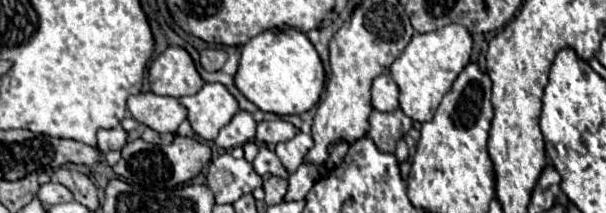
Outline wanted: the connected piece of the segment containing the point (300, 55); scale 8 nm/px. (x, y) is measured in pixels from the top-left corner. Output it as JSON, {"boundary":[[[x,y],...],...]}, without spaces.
{"boundary":[[[295,28],[265,30],[241,46],[235,86],[263,112],[273,112],[279,116],[303,114],[319,102],[325,86],[325,70],[319,54],[303,32]]]}

